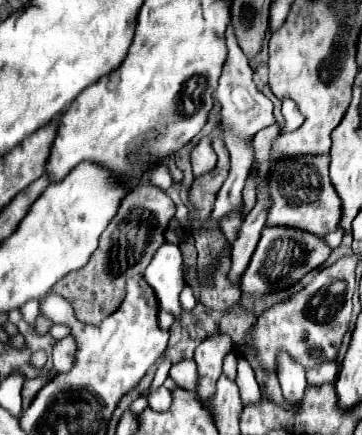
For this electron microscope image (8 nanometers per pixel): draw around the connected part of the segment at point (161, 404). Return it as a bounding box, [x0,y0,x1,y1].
[145,388,173,412]

